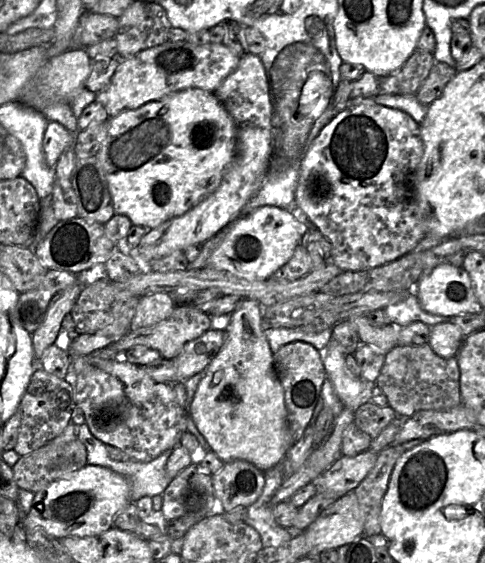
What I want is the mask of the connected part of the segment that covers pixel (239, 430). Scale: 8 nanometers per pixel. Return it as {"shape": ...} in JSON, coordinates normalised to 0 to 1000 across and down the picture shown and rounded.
{"shape":[[[499,531],[485,552],[470,560],[476,572],[466,584],[466,606],[431,647],[423,668],[408,684],[394,719],[394,735],[410,767],[433,790],[435,801],[445,805],[462,824],[505,817],[548,838],[579,822],[602,792],[586,691],[567,659],[565,629],[540,579],[534,535]]]}

